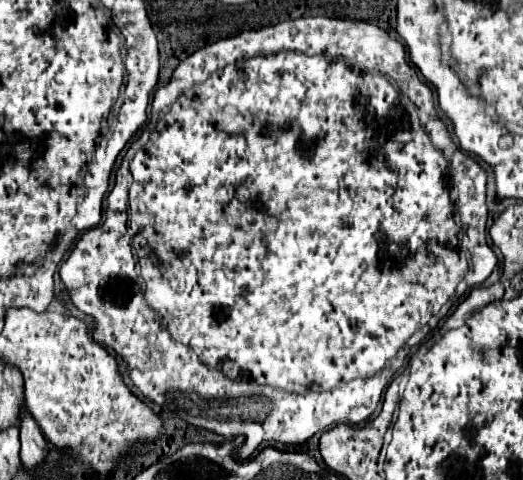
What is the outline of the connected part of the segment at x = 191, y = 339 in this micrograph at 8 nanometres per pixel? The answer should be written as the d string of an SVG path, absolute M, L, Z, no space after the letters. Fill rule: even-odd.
M329 17L289 19L289 21L283 21L283 23L277 23L277 25L271 25L271 27L263 27L263 29L257 29L257 31L255 29L253 31L243 31L241 35L227 37L227 39L221 39L221 41L217 41L213 45L197 49L193 55L189 55L185 61L181 61L177 65L177 69L173 71L173 75L169 79L169 85L163 85L163 87L159 87L155 91L153 103L151 103L151 119L145 125L145 129L141 131L141 135L131 143L123 163L117 169L115 186L107 196L105 221L101 225L93 227L93 229L87 229L81 235L81 239L77 241L77 245L71 251L69 259L61 265L59 273L61 273L61 279L63 279L65 287L67 287L67 293L69 293L71 301L73 301L73 305L81 313L93 317L93 321L95 321L93 339L97 343L105 345L105 347L111 347L127 363L127 373L129 373L133 385L149 401L161 405L163 409L169 409L171 413L175 413L177 417L181 417L183 421L187 421L187 423L191 423L195 427L203 427L207 431L213 431L213 433L225 437L227 441L233 441L235 437L243 437L243 445L237 449L237 457L241 461L249 459L261 445L299 445L299 443L305 443L315 433L325 431L325 429L329 429L333 425L341 425L341 423L343 425L359 425L359 423L367 421L373 415L373 411L375 411L375 407L377 407L377 403L381 399L381 393L385 391L387 383L391 383L391 379L395 377L397 369L403 365L397 359L397 353L409 341L409 337L419 331L421 327L429 326L433 330L441 319L447 316L452 305L469 288L481 285L493 273L493 269L497 265L497 257L491 251L491 247L487 245L487 205L485 205L487 173L475 159L471 159L469 155L465 155L461 151L459 151L459 163L455 163L455 167L453 167L451 161L443 155L441 147L433 145L431 135L429 135L431 133L429 127L443 127L443 123L439 121L437 113L433 117L431 89L417 77L415 69L407 63L405 47L399 41L391 39L387 35L387 31L383 31L381 27L371 25L367 21L329 19Z

